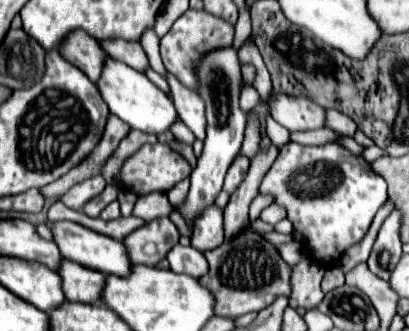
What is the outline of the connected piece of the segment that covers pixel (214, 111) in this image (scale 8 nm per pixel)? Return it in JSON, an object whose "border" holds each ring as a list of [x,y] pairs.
{"border":[[[221,48],[221,50],[213,50],[207,56],[203,56],[199,68],[197,68],[197,76],[201,82],[199,94],[205,100],[207,106],[207,138],[205,138],[205,146],[201,156],[197,158],[197,166],[191,172],[191,188],[189,194],[185,198],[185,202],[181,206],[177,206],[177,212],[189,222],[193,224],[203,212],[205,208],[209,208],[217,194],[223,188],[223,178],[231,166],[231,162],[235,160],[241,142],[243,142],[243,134],[245,134],[245,114],[239,110],[239,94],[241,94],[241,66],[237,60],[237,52],[233,48]]]}

